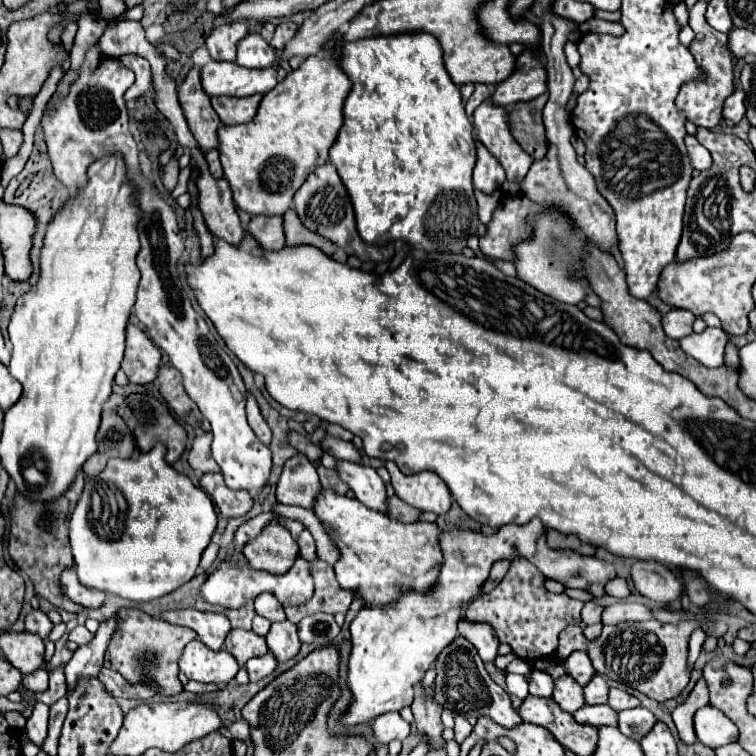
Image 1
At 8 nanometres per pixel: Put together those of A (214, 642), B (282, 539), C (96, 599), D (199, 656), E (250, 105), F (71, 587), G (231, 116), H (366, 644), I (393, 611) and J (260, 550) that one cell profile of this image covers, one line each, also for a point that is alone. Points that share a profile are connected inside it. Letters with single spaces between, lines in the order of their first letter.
A
B J
C F
D
E G
H I

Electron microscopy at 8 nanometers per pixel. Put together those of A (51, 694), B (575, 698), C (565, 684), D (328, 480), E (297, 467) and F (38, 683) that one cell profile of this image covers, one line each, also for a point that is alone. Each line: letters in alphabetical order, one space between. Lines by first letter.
A
B C
D
E
F

